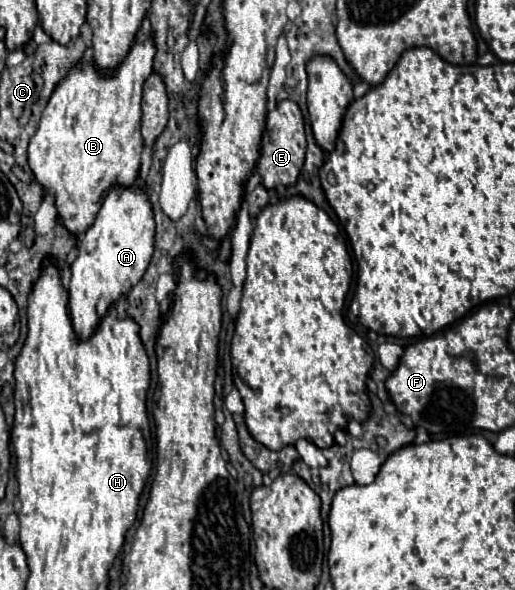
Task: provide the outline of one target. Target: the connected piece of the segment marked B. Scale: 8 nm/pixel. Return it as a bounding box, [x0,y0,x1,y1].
[28,37,156,237]

